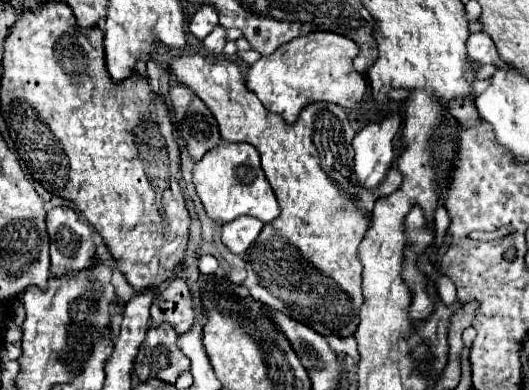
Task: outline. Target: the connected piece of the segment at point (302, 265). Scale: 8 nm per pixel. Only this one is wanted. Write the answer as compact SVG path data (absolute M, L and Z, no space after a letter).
M155 43L155 47L159 47L159 57L169 65L177 81L189 87L209 107L209 111L213 111L213 117L219 123L221 137L225 141L249 143L261 153L265 177L281 205L281 215L275 221L267 223L259 233L259 239L255 239L249 251L243 253L243 259L247 263L247 279L243 281L243 285L249 289L253 299L269 305L275 311L285 313L291 319L297 319L299 323L305 323L321 335L353 335L359 325L359 307L363 305L363 267L357 257L357 247L369 229L375 199L397 191L397 187L401 187L401 173L393 167L387 173L385 183L381 183L377 191L367 191L359 187L353 171L355 151L351 147L355 131L343 107L335 103L311 103L303 107L295 123L283 123L281 115L267 111L259 103L257 95L247 89L245 77L237 63L229 59L207 59L201 53L173 55L171 51L167 51L167 47L163 47L163 43Z

